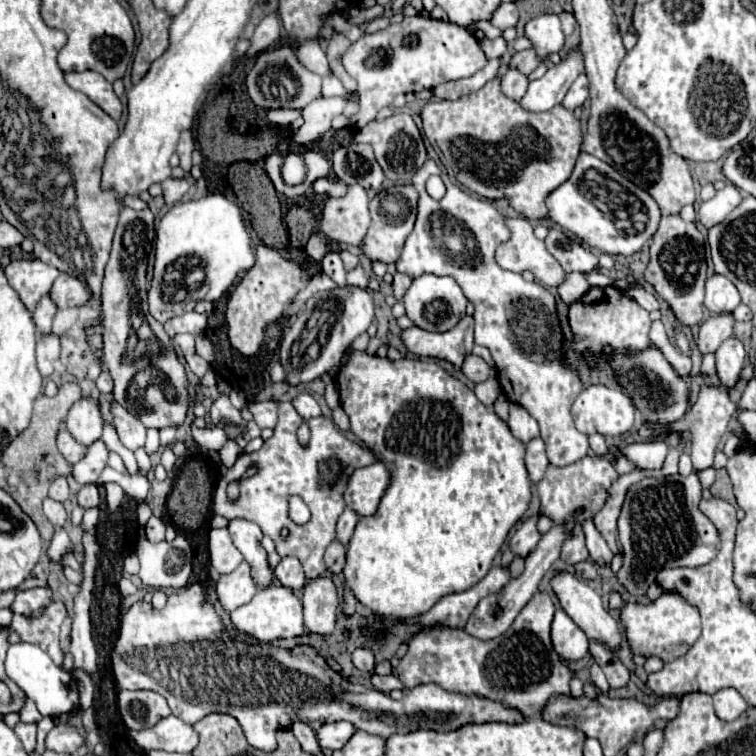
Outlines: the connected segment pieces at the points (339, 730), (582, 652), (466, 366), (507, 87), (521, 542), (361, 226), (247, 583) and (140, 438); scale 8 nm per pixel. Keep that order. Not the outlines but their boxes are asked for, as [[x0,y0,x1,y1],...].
[[317,721,355,749],[551,607,589,661],[461,355,495,383],[501,69,527,99],[509,517,541,557],[321,185,371,247],[217,561,257,611],[111,403,145,451]]

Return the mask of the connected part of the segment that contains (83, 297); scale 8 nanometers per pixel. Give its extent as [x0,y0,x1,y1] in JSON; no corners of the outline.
[49,273,91,309]

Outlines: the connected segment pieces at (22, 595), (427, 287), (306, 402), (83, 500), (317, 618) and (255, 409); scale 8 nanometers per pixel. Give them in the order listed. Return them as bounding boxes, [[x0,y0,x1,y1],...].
[[11,589,53,617],[403,275,467,331],[293,393,321,419],[77,485,99,509],[303,577,339,635],[249,401,277,429]]

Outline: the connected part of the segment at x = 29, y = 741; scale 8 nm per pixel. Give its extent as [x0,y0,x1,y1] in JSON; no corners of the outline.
[15,723,37,753]

